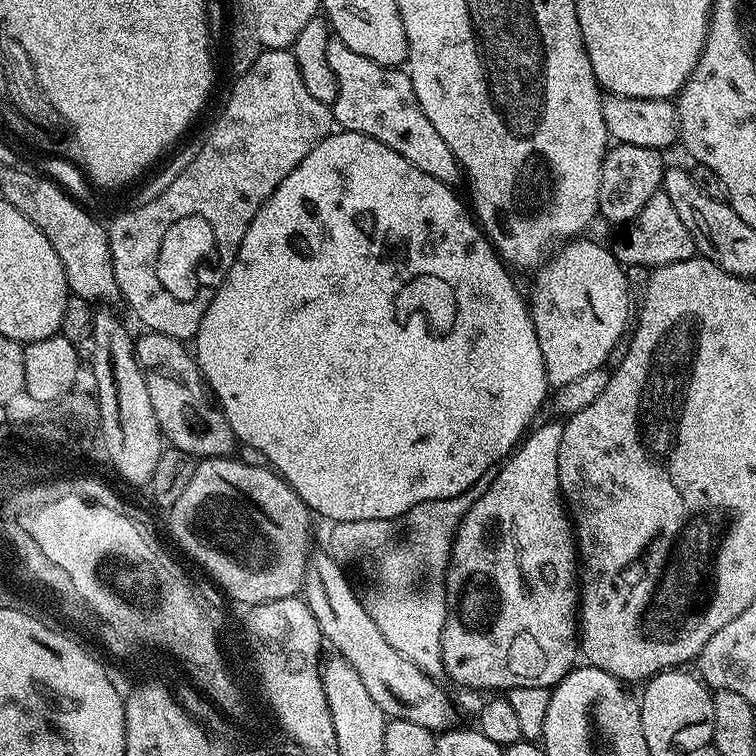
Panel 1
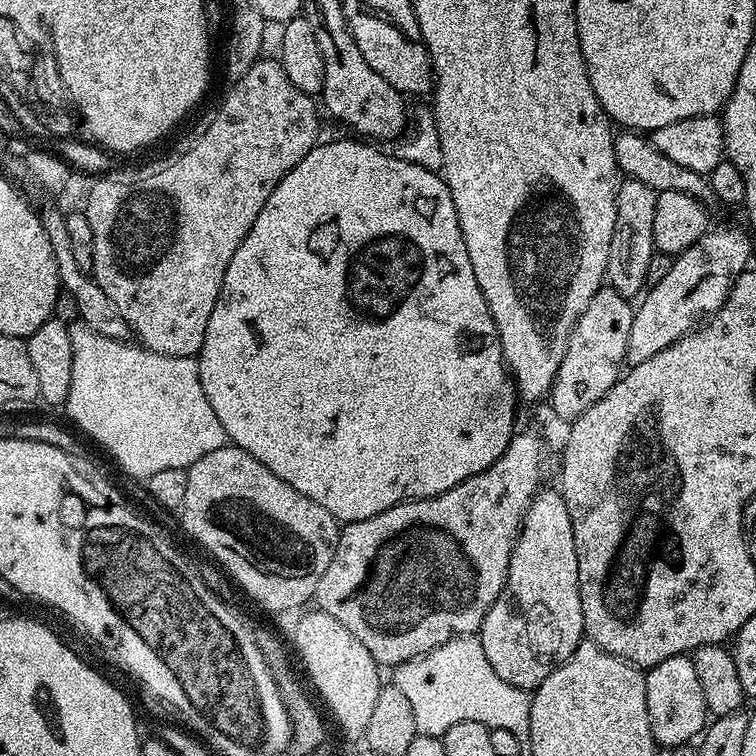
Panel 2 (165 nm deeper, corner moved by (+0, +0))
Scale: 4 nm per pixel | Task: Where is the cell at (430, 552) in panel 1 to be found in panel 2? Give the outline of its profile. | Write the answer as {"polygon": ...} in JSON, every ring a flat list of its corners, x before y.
{"polygon":[[475,635,450,638,445,644,430,650,422,657,395,665,391,672,391,683,398,690,402,690,402,695,410,701,410,707,414,709,414,722,419,735,443,737,444,732,450,730,450,726,458,722,482,722,491,729,510,730,510,734,518,738,521,753,530,753,532,701,529,693,523,688,516,688,510,682,498,678,498,674,494,674,494,666,490,666,480,641]]}

